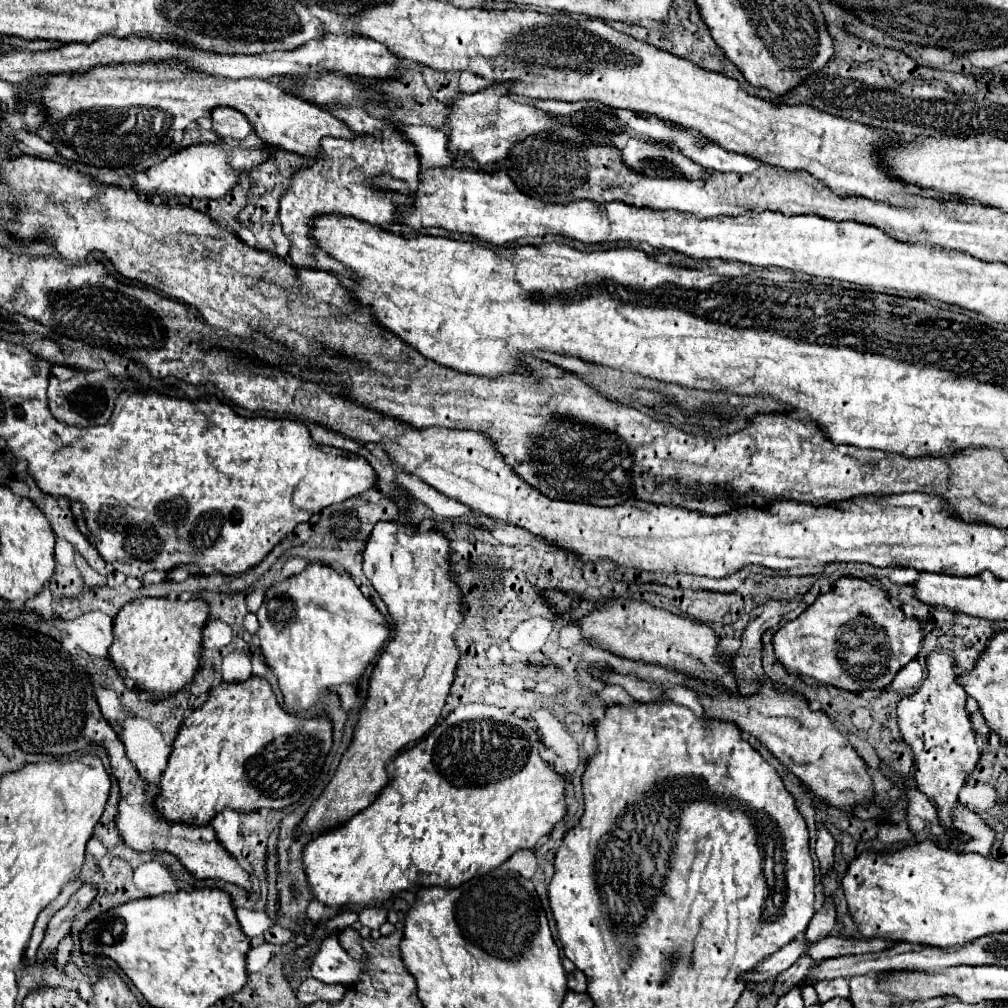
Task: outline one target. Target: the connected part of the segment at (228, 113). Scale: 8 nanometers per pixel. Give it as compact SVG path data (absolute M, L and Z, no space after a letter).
M214 108L212 110L212 130L220 136L220 138L236 138L236 140L244 140L248 134L254 132L252 124L236 110L232 108Z

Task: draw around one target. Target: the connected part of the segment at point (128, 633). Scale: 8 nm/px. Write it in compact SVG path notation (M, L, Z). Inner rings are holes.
M138 598L122 606L114 618L114 642L108 648L108 658L118 670L126 670L126 676L136 682L144 692L156 694L158 698L170 696L192 682L194 674L200 668L202 656L202 630L208 622L210 608L202 598L192 598L188 602L170 600L170 598Z

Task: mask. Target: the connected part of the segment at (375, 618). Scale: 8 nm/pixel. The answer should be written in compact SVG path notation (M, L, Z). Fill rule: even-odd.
M308 564L300 574L272 584L266 590L262 608L258 610L258 638L266 664L278 676L280 690L288 712L302 712L316 704L318 696L326 690L336 692L342 684L358 684L370 660L380 652L390 636L388 622L376 606L360 592L350 574L340 574L326 564Z

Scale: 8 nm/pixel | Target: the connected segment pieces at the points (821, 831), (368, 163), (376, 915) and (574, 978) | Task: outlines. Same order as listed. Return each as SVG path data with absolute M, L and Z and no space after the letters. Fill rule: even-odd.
M820 824L820 828L818 828L818 840L816 840L814 850L816 850L816 858L820 862L822 874L826 874L834 864L834 838L830 836L830 832L826 830L824 824Z
M388 122L388 126L380 132L380 136L356 134L352 140L338 140L338 138L324 138L320 148L324 148L324 156L320 160L310 160L308 168L300 168L294 172L290 186L284 190L280 198L280 222L284 236L290 240L290 260L298 268L312 268L312 238L310 238L310 224L314 216L324 212L336 212L344 216L352 216L382 228L390 228L394 222L396 206L406 206L412 198L396 192L382 192L376 188L368 188L364 180L376 174L390 174L398 180L408 182L412 188L418 184L418 152L412 142Z
M382 906L364 908L360 912L360 924L366 924L368 928L380 928L386 922L386 910Z
M574 970L572 974L568 974L568 990L586 992L586 976L580 970Z

